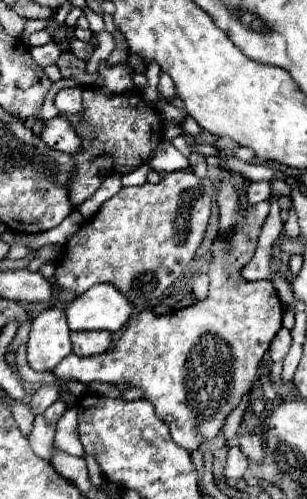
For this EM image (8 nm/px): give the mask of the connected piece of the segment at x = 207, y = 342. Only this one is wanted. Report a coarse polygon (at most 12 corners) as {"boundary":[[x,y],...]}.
{"boundary":[[226,167],[208,297],[144,309],[64,381],[144,391],[188,451],[254,389],[282,327],[246,281],[270,201]]}

